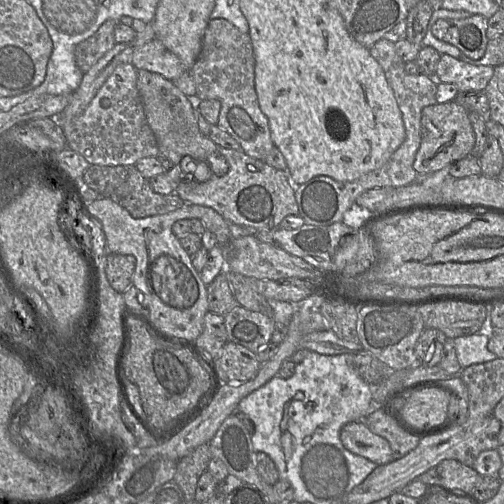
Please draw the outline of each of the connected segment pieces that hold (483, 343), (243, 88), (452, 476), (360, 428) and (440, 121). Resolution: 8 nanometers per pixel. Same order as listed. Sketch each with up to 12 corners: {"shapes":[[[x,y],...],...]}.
{"shapes":[[[490,331],[453,339],[462,369],[492,361]],[[211,19],[191,68],[196,96],[248,156],[274,144],[248,33]],[[447,459],[419,476],[426,485],[472,492],[482,476]],[[363,420],[345,424],[347,450],[377,465],[393,461],[389,442]],[[450,101],[421,111],[413,168],[431,174],[470,154],[468,110]]]}

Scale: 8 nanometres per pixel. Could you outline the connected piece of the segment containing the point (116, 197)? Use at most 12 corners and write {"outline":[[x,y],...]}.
{"outline":[[90,164],[80,183],[136,219],[184,205],[135,165]]}

